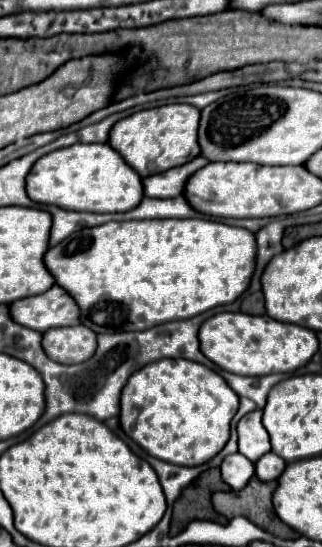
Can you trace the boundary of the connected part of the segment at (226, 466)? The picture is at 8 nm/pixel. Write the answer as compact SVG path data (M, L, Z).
M231 454L223 460L221 464L221 474L223 480L233 488L233 490L241 490L245 488L245 484L251 480L251 476L255 474L253 464L243 456L243 454Z

